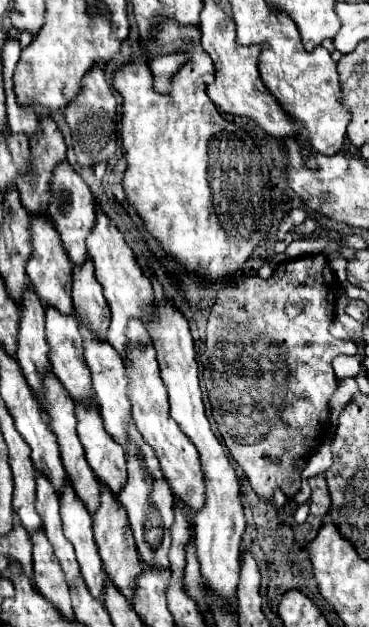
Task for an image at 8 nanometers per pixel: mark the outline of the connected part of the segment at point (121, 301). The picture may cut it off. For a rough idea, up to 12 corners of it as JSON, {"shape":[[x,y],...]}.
{"shape":[[97,202],[87,248],[111,308],[107,342],[153,316],[153,288]]}

